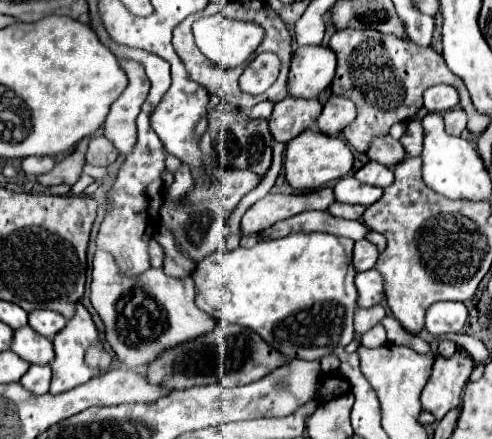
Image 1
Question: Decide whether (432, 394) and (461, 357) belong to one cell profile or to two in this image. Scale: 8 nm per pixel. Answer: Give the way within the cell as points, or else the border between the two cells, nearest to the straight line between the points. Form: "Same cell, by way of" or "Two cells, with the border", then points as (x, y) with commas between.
Same cell, by way of (454, 361)

